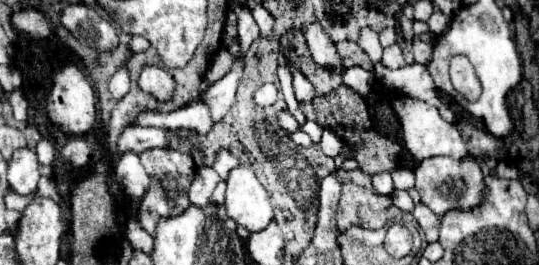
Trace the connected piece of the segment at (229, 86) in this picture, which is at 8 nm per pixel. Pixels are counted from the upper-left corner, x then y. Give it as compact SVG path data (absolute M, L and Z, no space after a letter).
M240 37L234 39L234 43L232 43L232 47L228 47L228 51L234 57L230 71L220 81L210 85L206 89L206 93L200 93L196 99L186 103L186 105L198 103L198 101L206 103L210 107L214 121L220 121L226 115L226 111L230 109L230 105L234 103L234 93L236 93L236 87L238 87L238 81L240 81L242 69L244 69L244 61L242 61L242 53L240 53Z

